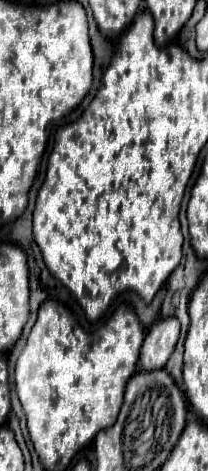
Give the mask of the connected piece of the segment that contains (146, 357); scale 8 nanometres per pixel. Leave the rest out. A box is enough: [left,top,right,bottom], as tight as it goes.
[140,318,180,370]

